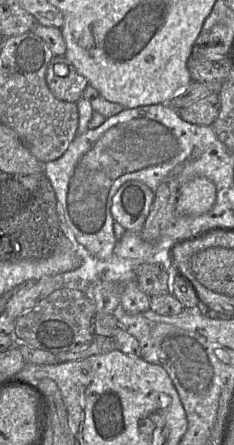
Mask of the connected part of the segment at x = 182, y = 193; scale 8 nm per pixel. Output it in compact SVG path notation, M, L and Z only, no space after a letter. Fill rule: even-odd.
M195 177L178 192L175 209L180 215L198 216L208 212L216 200L216 187L206 177Z

